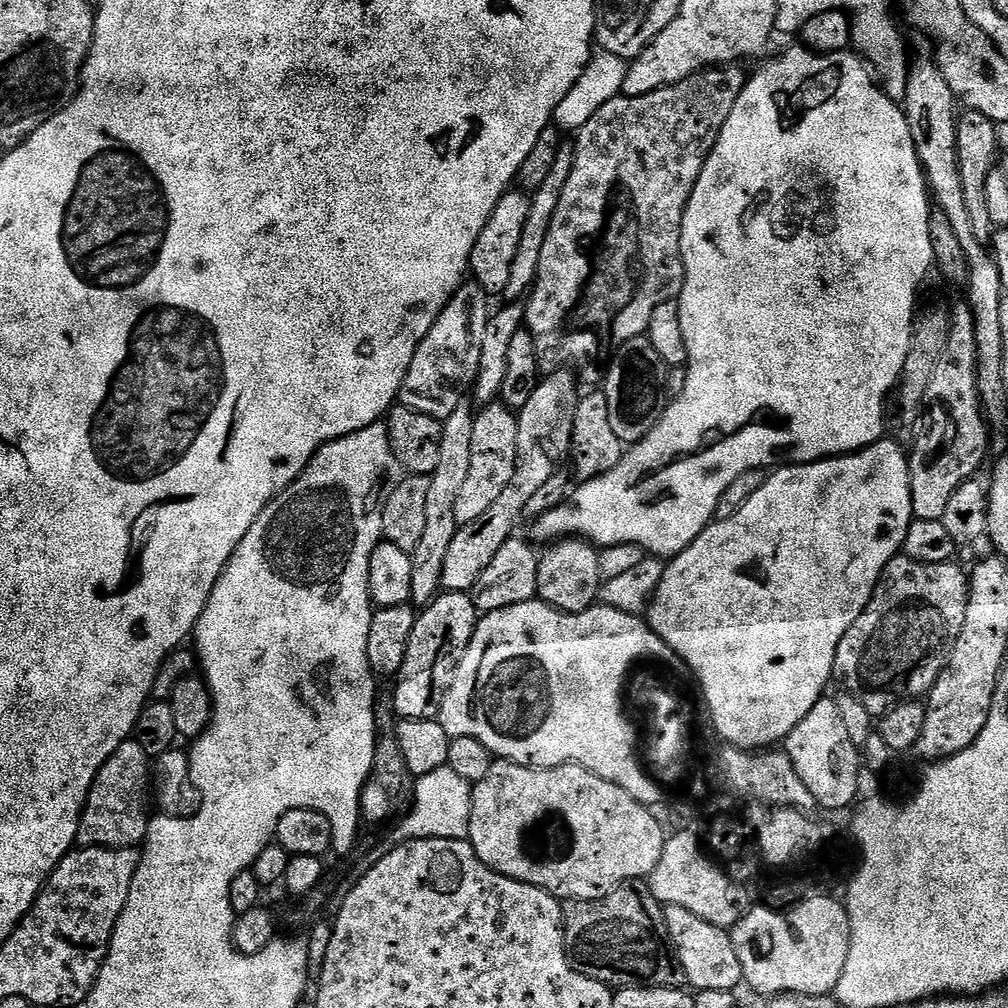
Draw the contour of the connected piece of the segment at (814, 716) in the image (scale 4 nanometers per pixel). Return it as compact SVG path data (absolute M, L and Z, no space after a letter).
M822 698L813 706L810 714L806 714L806 718L802 718L802 722L798 722L794 730L790 730L786 741L786 751L794 770L802 778L806 788L810 790L812 799L817 805L821 804L824 808L850 807L851 809L857 803L856 795L860 792L860 768L862 772L862 752L854 746L854 742L850 742L850 733L846 731L846 721L838 710L838 702L835 698Z

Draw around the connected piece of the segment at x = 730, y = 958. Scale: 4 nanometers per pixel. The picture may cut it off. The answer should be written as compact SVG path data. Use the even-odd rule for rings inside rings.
M667 906L664 908L664 921L668 927L668 937L684 971L685 981L696 992L702 990L739 989L744 979L742 962L738 962L738 954L734 950L731 935L725 929L706 922L706 918L698 918L682 906Z

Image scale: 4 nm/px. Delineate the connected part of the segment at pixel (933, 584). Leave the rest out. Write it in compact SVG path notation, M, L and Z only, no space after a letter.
M901 554L888 563L866 610L856 619L854 626L846 630L836 651L835 675L845 676L853 684L851 687L862 694L866 710L870 710L874 718L886 715L898 702L924 698L932 691L934 682L948 665L954 642L958 642L958 634L962 634L969 583L969 573L963 572L956 562L923 564Z

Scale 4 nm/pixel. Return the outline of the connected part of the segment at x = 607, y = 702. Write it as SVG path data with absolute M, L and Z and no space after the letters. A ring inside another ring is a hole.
M537 598L530 602L522 602L518 606L506 606L506 610L494 610L481 615L476 622L476 629L472 635L470 646L458 666L458 674L454 674L454 686L450 686L450 694L446 694L446 702L442 702L442 710L438 717L440 725L446 730L448 737L461 736L462 738L478 738L486 750L492 752L493 757L501 760L512 760L527 768L557 768L563 764L580 764L588 768L598 778L616 784L626 794L634 797L639 804L656 806L657 793L655 788L640 775L632 758L632 724L640 724L640 720L648 720L648 704L660 696L656 688L680 688L680 663L684 659L653 630L647 619L631 612L614 610L603 606L593 606L584 612L559 612ZM630 668L636 668L632 676L636 681L628 680Z

